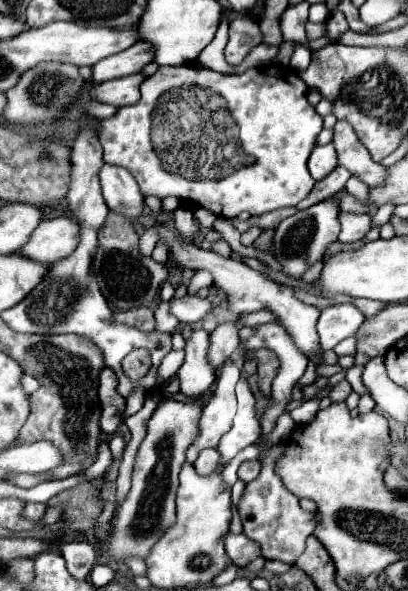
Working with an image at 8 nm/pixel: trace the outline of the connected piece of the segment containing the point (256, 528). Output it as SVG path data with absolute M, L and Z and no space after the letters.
M284 444L272 446L268 454L262 460L262 472L256 480L248 482L244 488L244 494L238 502L238 514L242 520L244 534L260 544L262 556L266 560L282 560L288 564L294 564L296 558L304 552L306 538L314 532L318 524L318 514L304 512L298 504L298 498L290 494L288 488L280 482L280 476L274 472L274 462L282 454Z

